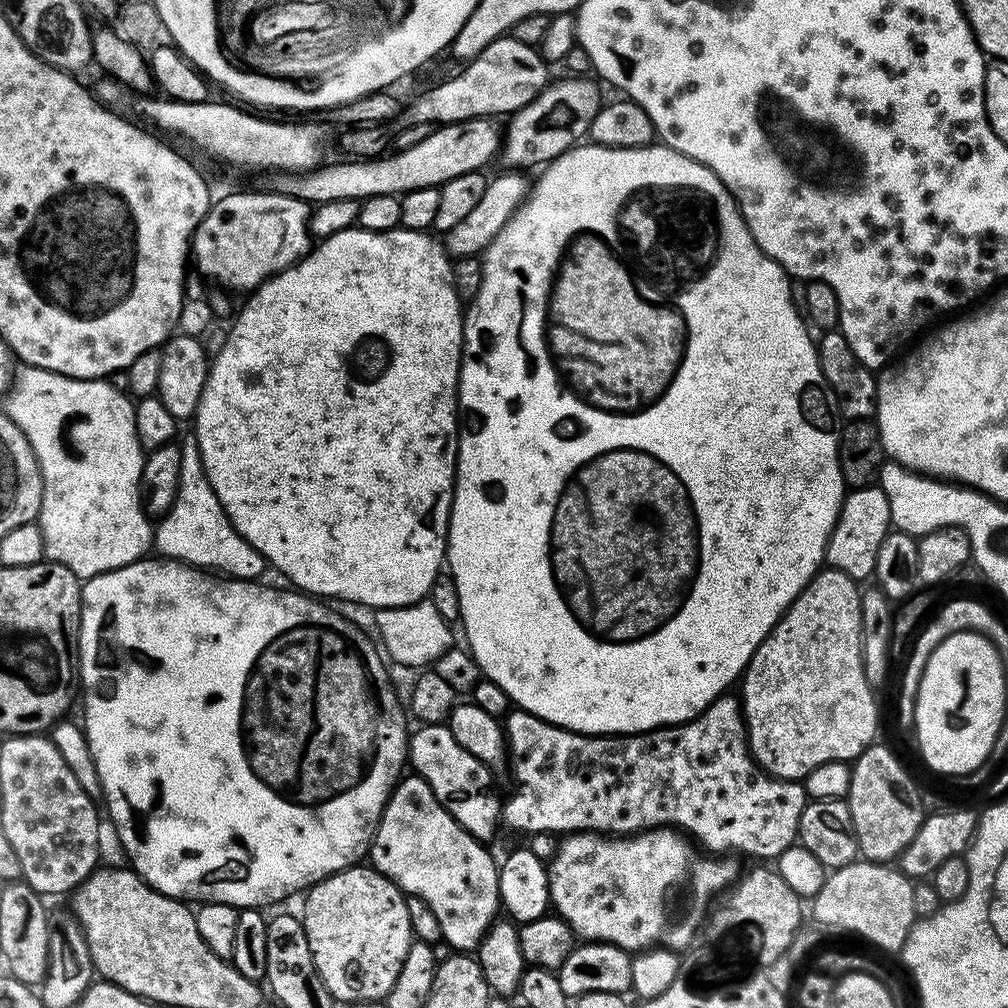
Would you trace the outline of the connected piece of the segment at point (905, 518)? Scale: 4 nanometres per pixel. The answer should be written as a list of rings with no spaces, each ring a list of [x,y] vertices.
[[[895,462],[885,463],[881,467],[878,484],[888,495],[893,525],[899,531],[909,532],[917,538],[925,536],[928,530],[945,521],[960,521],[961,524],[974,526],[978,530],[986,523],[1000,518],[990,499],[982,498],[977,489],[912,472]]]

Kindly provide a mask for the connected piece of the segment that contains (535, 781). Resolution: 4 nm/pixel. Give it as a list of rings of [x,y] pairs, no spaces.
[[[725,694],[711,704],[710,707],[705,708],[693,720],[687,720],[684,724],[678,724],[675,726],[665,726],[663,728],[653,728],[650,732],[641,732],[639,734],[585,734],[582,732],[570,732],[566,728],[557,728],[554,724],[548,724],[545,720],[539,720],[537,716],[531,716],[530,713],[523,710],[512,710],[507,713],[506,719],[502,724],[502,732],[506,737],[506,744],[508,740],[508,752],[512,755],[512,793],[509,794],[508,800],[503,801],[502,804],[502,824],[506,829],[513,828],[516,832],[560,832],[559,834],[571,834],[574,832],[595,832],[597,834],[635,834],[637,832],[647,832],[650,828],[663,828],[665,826],[671,826],[676,830],[683,830],[701,849],[707,850],[712,854],[728,854],[724,852],[745,852],[748,856],[769,856],[769,858],[775,858],[782,854],[782,850],[792,847],[797,843],[800,834],[800,819],[802,818],[802,810],[809,802],[808,791],[805,790],[803,783],[799,780],[781,780],[778,776],[770,776],[759,764],[756,763],[746,739],[746,729],[742,719],[742,708],[736,700],[732,697],[732,694]]]

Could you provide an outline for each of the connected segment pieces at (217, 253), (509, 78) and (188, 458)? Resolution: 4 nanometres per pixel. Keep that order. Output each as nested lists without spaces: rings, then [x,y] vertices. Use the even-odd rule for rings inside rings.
[[[263,191],[232,192],[209,208],[196,228],[190,249],[194,268],[202,275],[247,293],[309,255],[314,244],[309,205],[281,192]]]
[[[511,34],[492,40],[486,50],[479,52],[461,68],[464,69],[457,76],[418,93],[409,104],[405,103],[398,117],[399,127],[409,128],[419,124],[443,126],[461,124],[463,120],[504,118],[526,106],[550,83],[549,65],[544,63],[539,51],[518,42]]]
[[[195,439],[183,441],[180,458],[181,483],[176,501],[167,512],[163,513],[164,520],[154,528],[154,548],[161,557],[172,562],[183,562],[197,569],[221,568],[224,574],[232,578],[252,578],[266,568],[263,556],[256,553],[244,541],[236,529],[232,527],[228,517],[224,515],[218,498],[212,493],[212,488],[204,480],[204,467],[200,461],[200,448]],[[188,480],[198,480],[200,484],[188,484]]]

